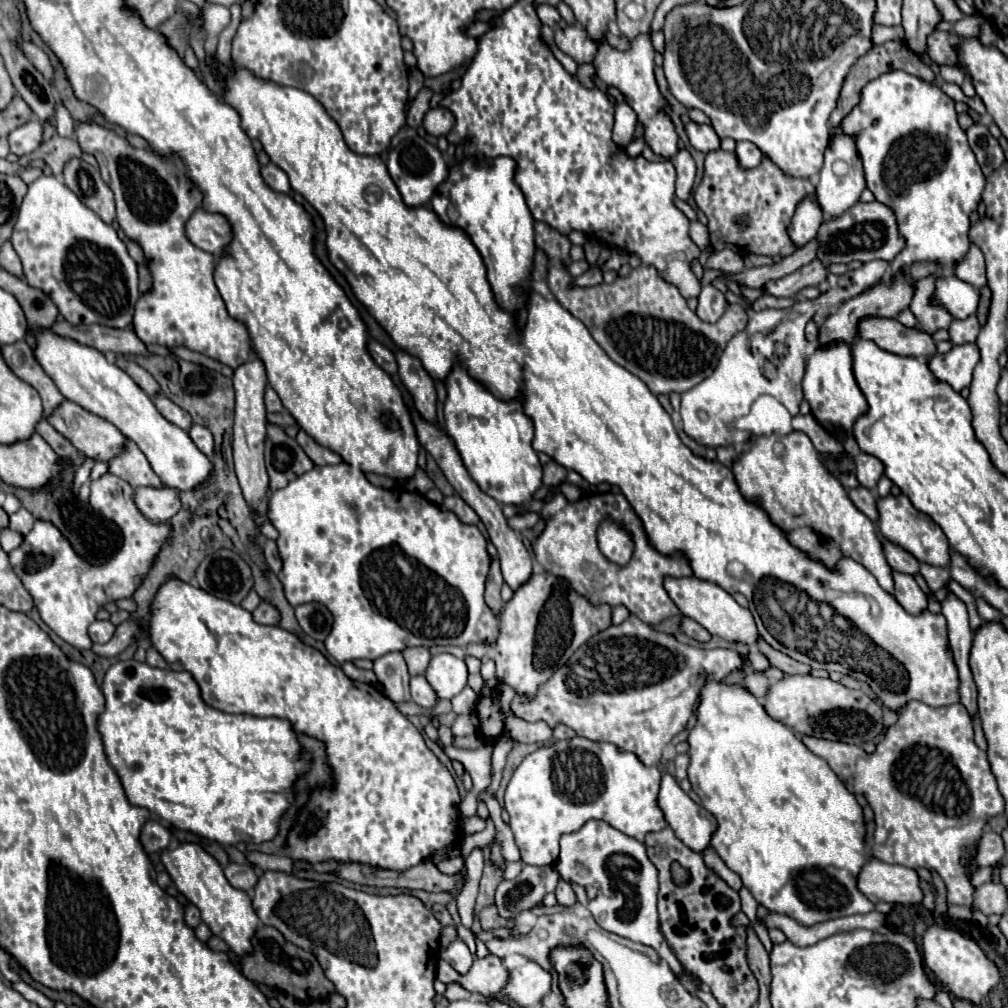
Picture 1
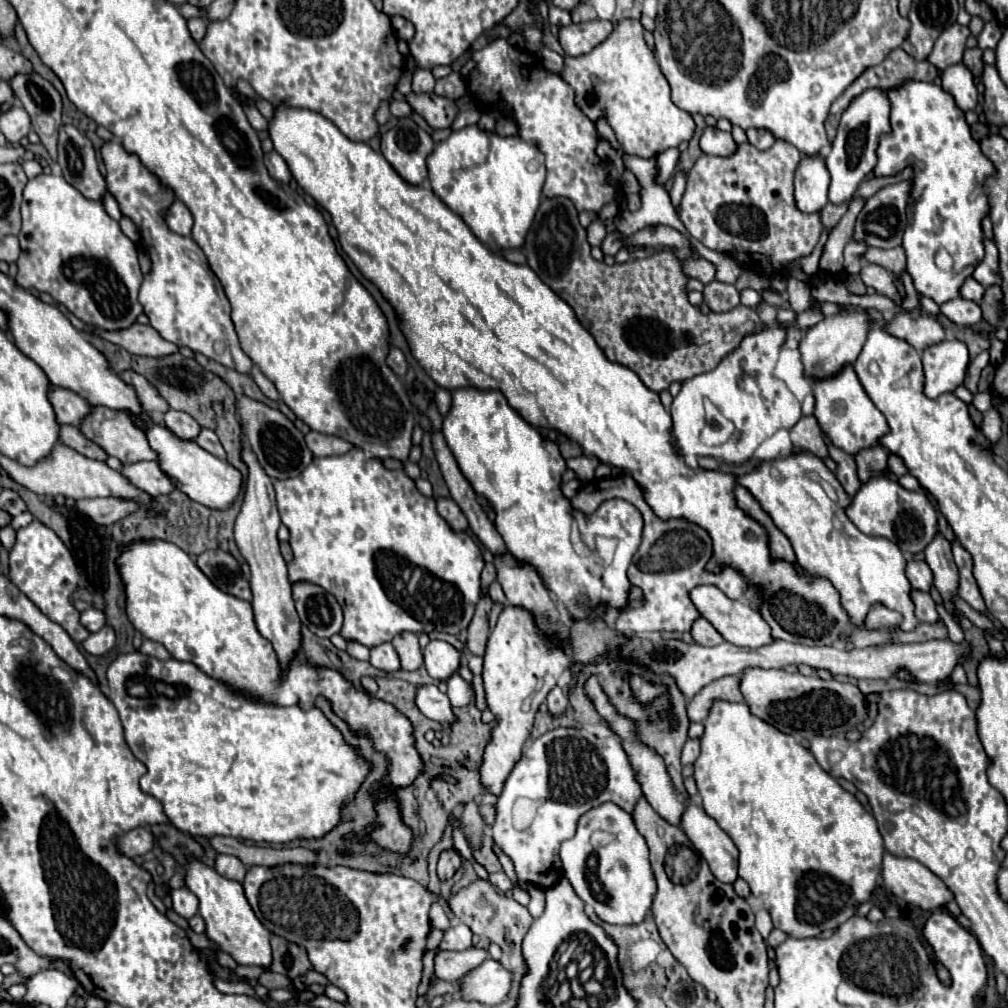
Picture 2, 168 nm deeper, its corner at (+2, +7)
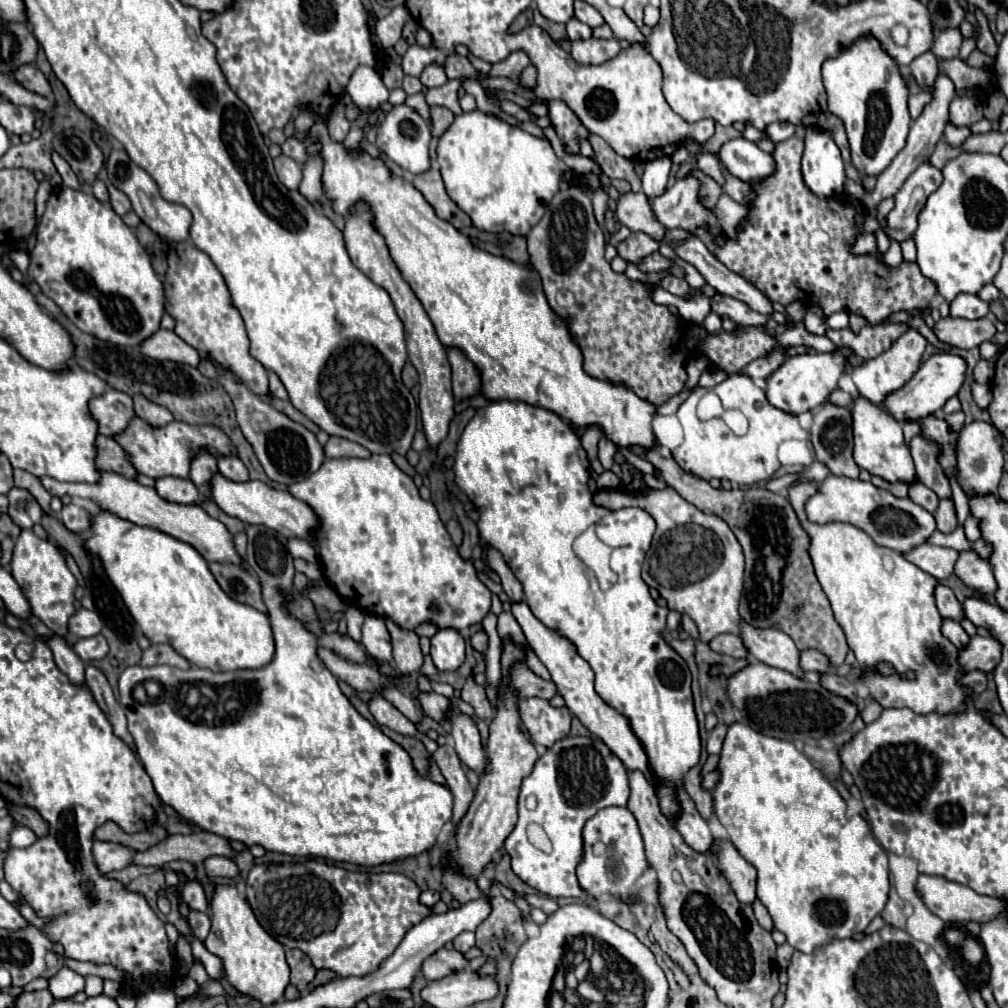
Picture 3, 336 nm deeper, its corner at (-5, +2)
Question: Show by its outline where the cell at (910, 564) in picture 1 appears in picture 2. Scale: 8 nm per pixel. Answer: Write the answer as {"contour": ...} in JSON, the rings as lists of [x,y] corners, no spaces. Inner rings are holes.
{"contour":[[[908,557],[908,559],[906,559],[906,577],[908,577],[908,581],[912,583],[914,589],[928,591],[930,585],[932,585],[932,571],[930,571],[930,567],[926,565],[924,559]]]}

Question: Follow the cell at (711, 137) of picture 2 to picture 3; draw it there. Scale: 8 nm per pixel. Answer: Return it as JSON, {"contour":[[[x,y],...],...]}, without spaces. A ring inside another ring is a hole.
{"contour":[[[745,138],[725,142],[719,150],[719,158],[733,176],[745,182],[761,182],[773,176],[777,170],[773,156]]]}

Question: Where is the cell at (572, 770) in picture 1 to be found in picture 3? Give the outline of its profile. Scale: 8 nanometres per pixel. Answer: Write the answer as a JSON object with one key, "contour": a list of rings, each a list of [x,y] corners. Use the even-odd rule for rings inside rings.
{"contour":[[[569,736],[563,738],[559,742],[555,742],[543,756],[539,756],[533,772],[523,780],[521,784],[521,794],[519,794],[519,820],[513,828],[513,832],[509,834],[509,838],[505,840],[505,850],[511,856],[511,866],[515,870],[515,874],[527,882],[529,886],[533,886],[535,890],[539,890],[541,894],[547,896],[575,896],[575,898],[583,898],[585,892],[577,882],[577,874],[575,868],[583,858],[583,824],[595,816],[601,808],[607,806],[625,806],[625,802],[629,800],[629,782],[627,782],[627,768],[623,766],[623,762],[599,740],[599,738],[583,738],[583,736]],[[535,822],[539,826],[543,826],[543,830],[547,832],[547,836],[553,842],[553,852],[545,854],[539,848],[535,848],[529,840],[527,840],[527,824]]]}

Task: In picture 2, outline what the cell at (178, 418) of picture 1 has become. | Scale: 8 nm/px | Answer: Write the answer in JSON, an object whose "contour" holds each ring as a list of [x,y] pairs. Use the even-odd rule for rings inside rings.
{"contour":[[[168,409],[164,413],[164,425],[180,439],[196,439],[200,425],[194,421],[192,415],[176,409]]]}

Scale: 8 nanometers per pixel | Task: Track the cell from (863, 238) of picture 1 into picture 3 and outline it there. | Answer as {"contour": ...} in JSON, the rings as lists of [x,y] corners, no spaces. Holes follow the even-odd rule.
{"contour":[[[923,162],[895,194],[895,208],[887,214],[887,236],[903,242],[917,228],[917,212],[923,210],[931,192],[943,182],[943,174],[931,162]]]}

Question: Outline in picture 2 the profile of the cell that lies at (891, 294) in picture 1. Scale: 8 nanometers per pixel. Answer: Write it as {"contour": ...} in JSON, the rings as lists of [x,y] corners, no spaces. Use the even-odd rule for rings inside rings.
{"contour":[[[840,309],[836,315],[824,317],[820,323],[810,327],[800,341],[802,365],[806,375],[812,379],[822,379],[838,373],[842,365],[854,363],[858,353],[862,351],[870,325],[872,325],[872,319],[864,309]]]}

